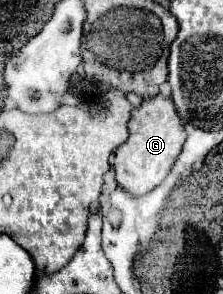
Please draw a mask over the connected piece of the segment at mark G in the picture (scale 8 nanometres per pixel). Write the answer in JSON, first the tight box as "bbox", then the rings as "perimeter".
{"bbox":[113,96,187,196],"perimeter":[[[159,96],[143,100],[143,104],[131,112],[131,120],[127,126],[129,138],[117,148],[113,168],[117,174],[117,184],[123,190],[127,190],[133,196],[143,196],[167,178],[173,164],[177,162],[177,156],[181,154],[187,134],[183,130],[181,118],[177,118],[173,102],[169,102],[169,98]]]}

